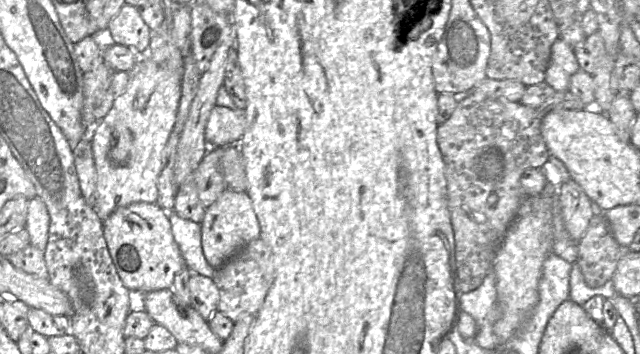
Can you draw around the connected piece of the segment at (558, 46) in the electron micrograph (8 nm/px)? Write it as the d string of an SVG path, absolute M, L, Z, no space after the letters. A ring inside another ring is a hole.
M561 38L556 39L551 46L544 81L556 92L566 92L571 76L579 69L573 49Z

